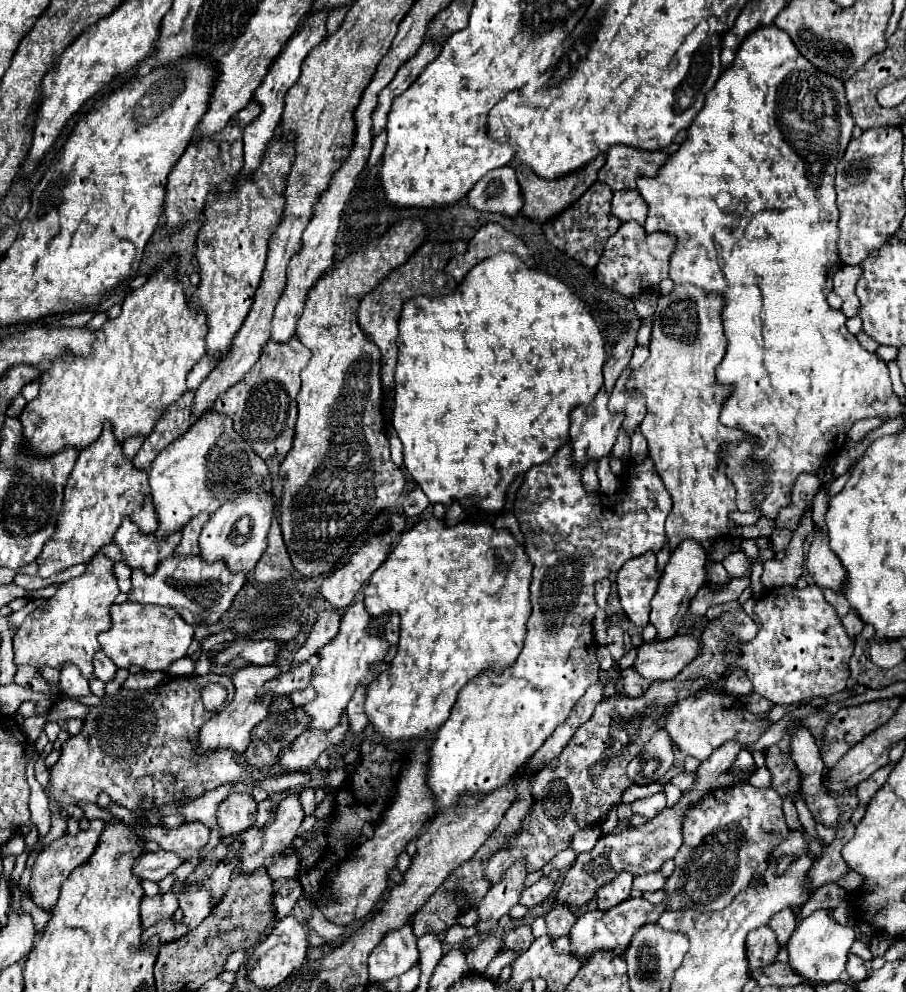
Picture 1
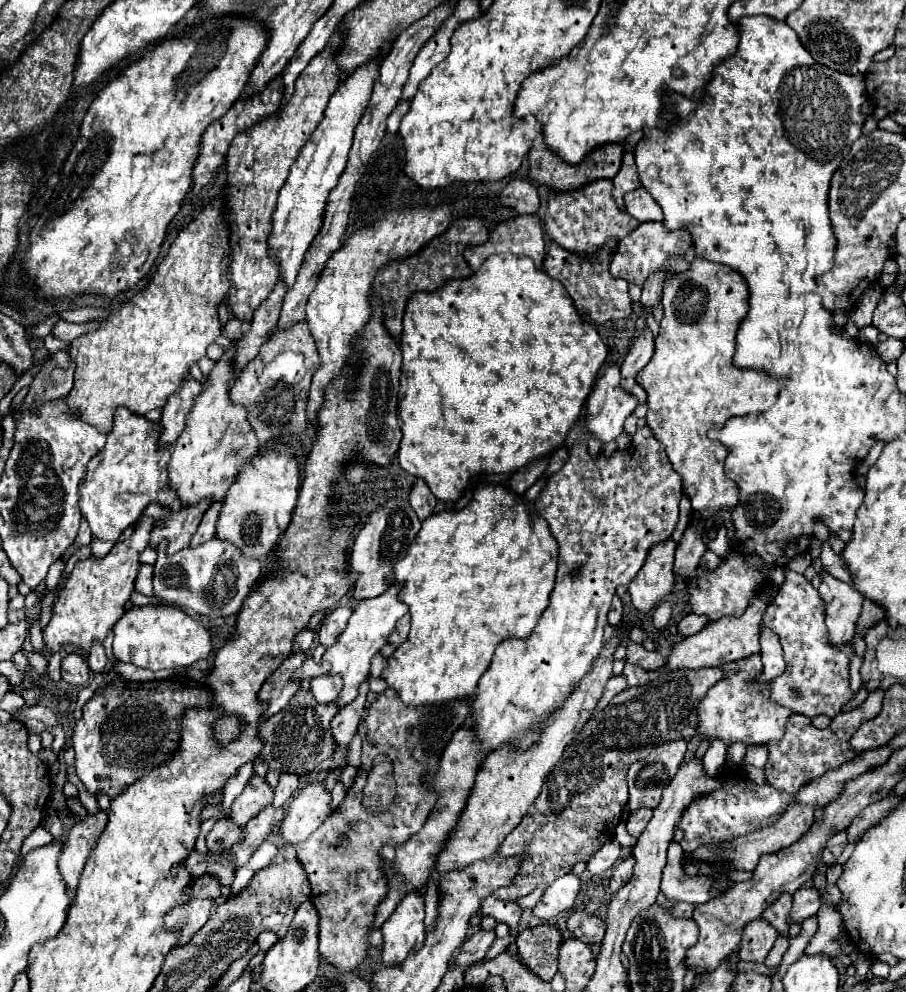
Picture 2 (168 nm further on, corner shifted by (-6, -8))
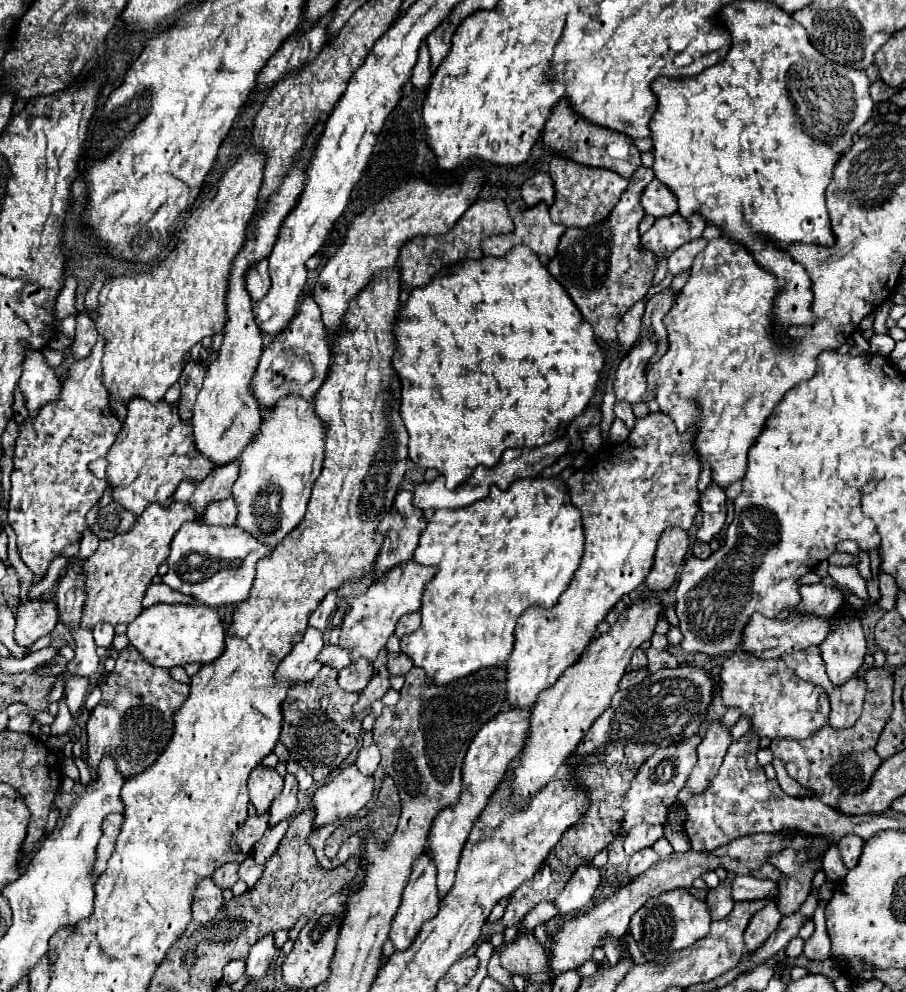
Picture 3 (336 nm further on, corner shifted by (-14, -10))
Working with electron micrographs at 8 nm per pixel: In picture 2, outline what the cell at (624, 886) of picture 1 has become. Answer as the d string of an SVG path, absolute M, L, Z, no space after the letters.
M632 857L620 861L612 869L612 877L610 877L610 891L612 893L616 893L620 887L624 887L628 883L628 879L632 877L632 869L634 869L634 859Z

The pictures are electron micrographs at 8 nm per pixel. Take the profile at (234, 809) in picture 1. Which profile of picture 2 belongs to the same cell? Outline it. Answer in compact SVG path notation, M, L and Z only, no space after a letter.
M254 775L248 785L244 787L244 791L236 797L236 801L232 803L232 813L230 813L230 821L236 823L238 827L246 825L252 817L256 817L266 805L272 803L272 789L268 787L268 783Z

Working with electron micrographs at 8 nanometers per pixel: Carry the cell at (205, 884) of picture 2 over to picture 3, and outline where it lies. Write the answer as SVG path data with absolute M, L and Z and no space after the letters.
M224 863L220 869L214 871L212 879L218 881L218 885L220 885L222 889L232 887L232 885L238 881L238 865L240 865L240 863Z

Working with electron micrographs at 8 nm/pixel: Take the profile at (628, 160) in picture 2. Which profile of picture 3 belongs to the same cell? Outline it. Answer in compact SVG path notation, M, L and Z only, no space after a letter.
M648 167L636 169L626 193L620 197L610 215L586 229L568 227L560 239L556 257L548 263L548 271L568 291L584 315L584 321L592 325L594 337L604 343L612 343L616 339L616 325L622 315L652 287L656 259L648 249L640 249L638 225L644 219L640 195L654 177L654 171Z

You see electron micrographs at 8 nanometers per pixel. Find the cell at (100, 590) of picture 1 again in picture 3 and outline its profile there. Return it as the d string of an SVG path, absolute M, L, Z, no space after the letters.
M174 501L168 507L152 503L148 509L144 509L128 533L118 533L112 539L100 541L96 553L88 557L84 565L88 601L84 605L82 625L86 629L94 629L94 625L100 621L110 625L130 623L140 615L144 591L158 575L160 563L168 559L170 543L176 531L188 519L196 519L196 509L192 509L188 503Z

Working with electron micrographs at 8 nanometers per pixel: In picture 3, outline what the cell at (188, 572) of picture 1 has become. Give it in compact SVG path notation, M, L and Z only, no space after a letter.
M204 519L186 521L172 541L172 553L168 557L168 573L162 577L174 591L196 597L198 603L208 607L240 603L248 599L254 567L258 559L266 557L270 547L252 537L238 525L206 525Z

